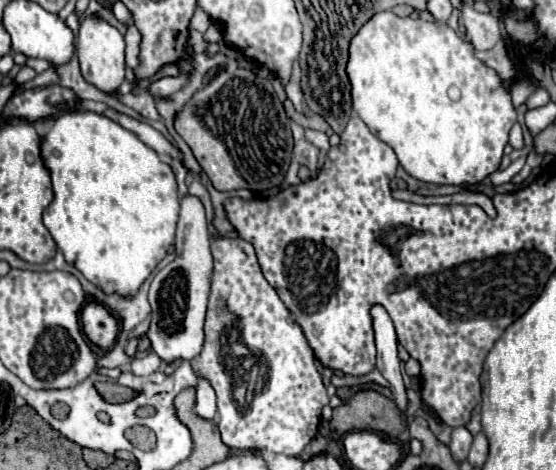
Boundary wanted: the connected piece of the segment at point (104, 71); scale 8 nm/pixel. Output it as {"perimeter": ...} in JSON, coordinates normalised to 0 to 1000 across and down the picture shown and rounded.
{"perimeter":[[[156,36],[142,57],[138,121],[146,138],[146,160],[156,177],[171,181],[192,202],[210,202],[210,189],[225,172],[225,87],[207,57],[192,53],[178,36]]]}

